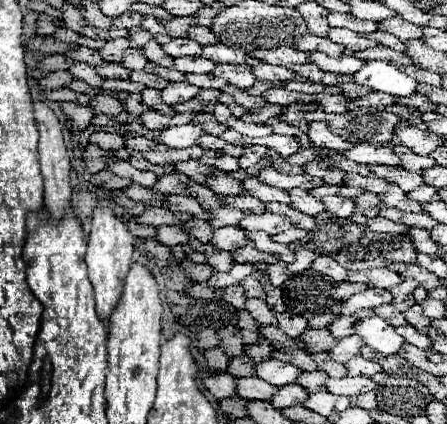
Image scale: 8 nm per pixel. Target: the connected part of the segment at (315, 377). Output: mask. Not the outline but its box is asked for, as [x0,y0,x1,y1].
[298,371,330,393]

